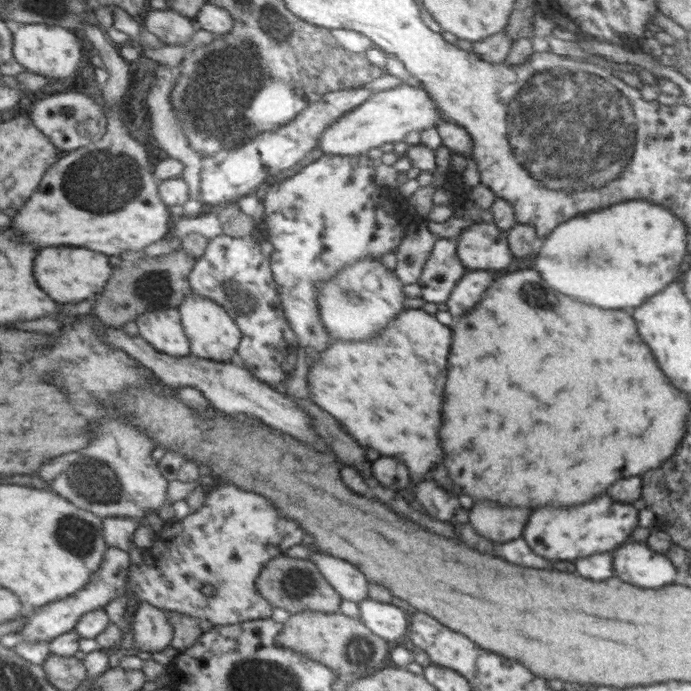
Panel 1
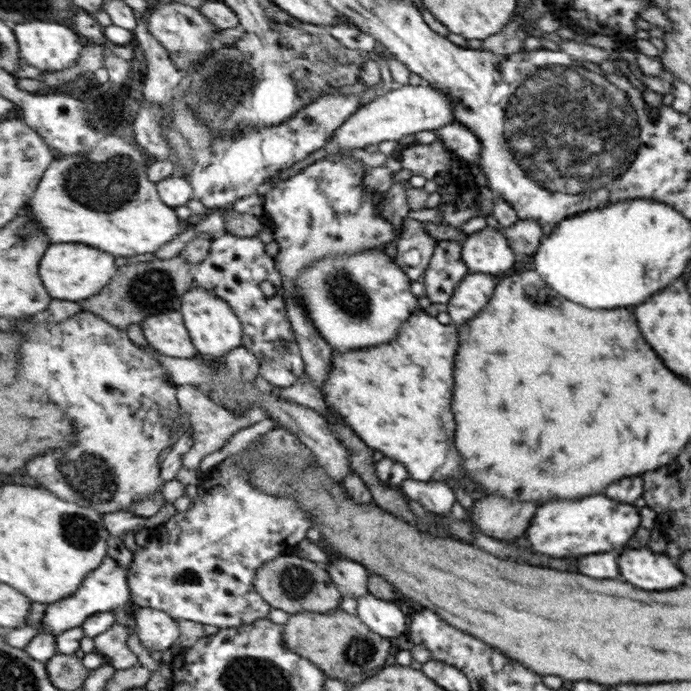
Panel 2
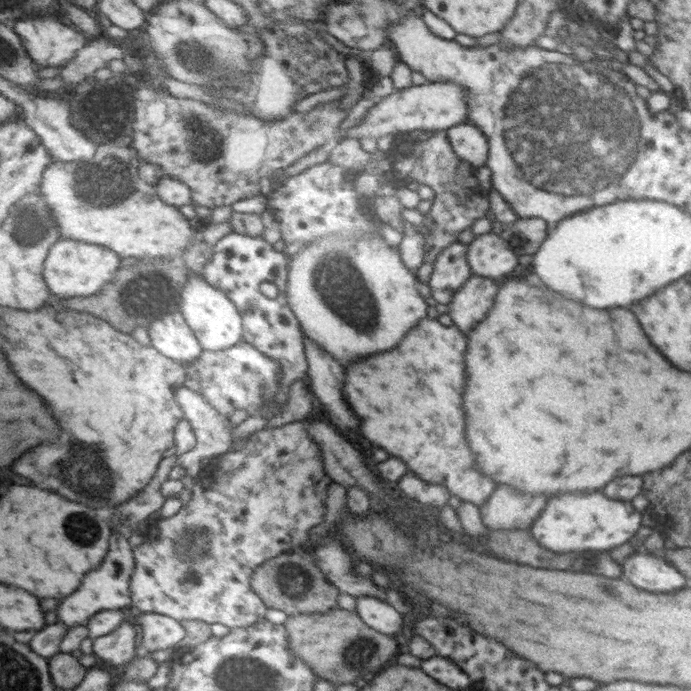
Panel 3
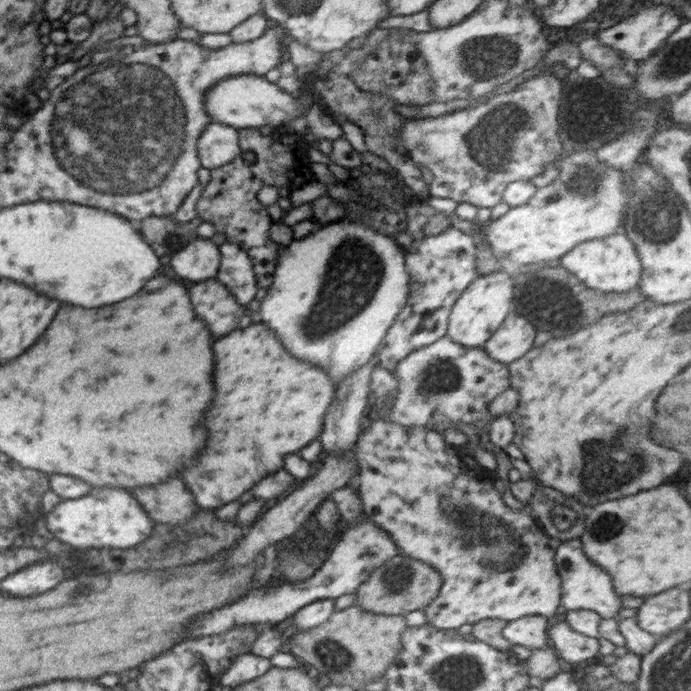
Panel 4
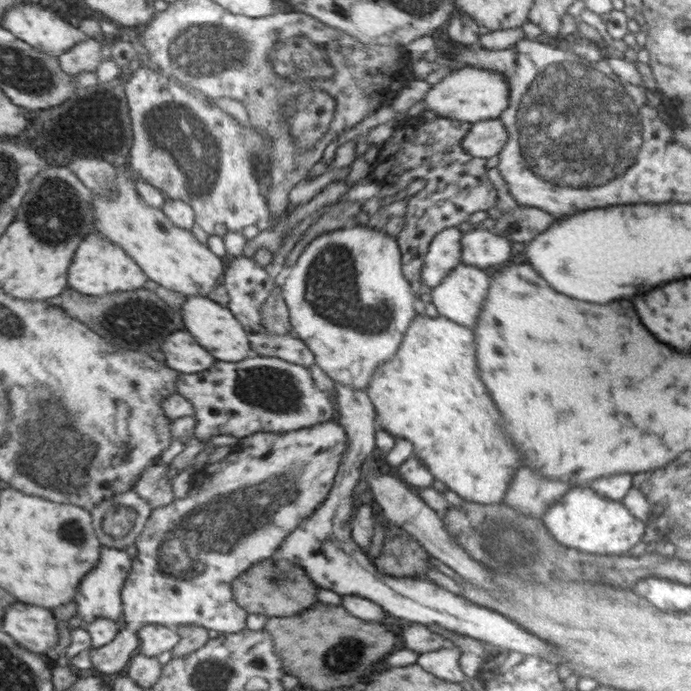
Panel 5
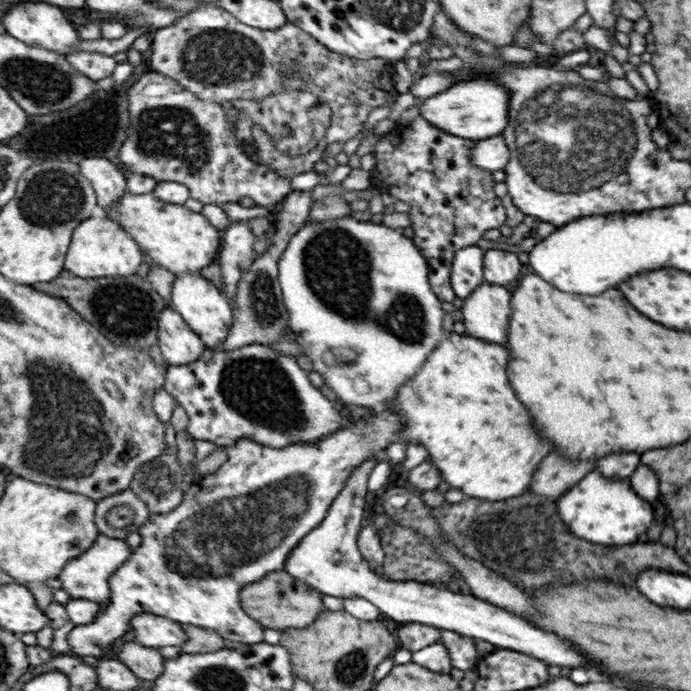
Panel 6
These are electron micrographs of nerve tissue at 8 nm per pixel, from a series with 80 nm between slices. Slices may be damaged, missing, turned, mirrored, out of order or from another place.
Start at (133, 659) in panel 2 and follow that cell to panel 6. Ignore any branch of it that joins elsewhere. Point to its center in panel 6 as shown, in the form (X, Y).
(242, 524)

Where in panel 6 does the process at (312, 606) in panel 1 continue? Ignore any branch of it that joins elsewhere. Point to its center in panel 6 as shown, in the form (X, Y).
(280, 602)

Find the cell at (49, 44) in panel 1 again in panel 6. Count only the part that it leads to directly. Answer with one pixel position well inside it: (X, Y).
(42, 24)

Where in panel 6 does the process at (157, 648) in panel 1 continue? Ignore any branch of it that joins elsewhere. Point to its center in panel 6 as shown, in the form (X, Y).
(154, 632)

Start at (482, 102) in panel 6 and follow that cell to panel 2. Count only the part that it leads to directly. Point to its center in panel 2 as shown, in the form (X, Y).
(403, 111)

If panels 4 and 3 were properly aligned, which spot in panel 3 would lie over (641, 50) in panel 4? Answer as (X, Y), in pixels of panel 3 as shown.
(49, 50)

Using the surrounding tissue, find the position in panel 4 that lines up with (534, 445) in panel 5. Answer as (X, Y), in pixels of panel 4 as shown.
(150, 450)

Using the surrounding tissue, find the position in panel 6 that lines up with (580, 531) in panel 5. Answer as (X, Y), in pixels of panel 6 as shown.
(583, 519)

